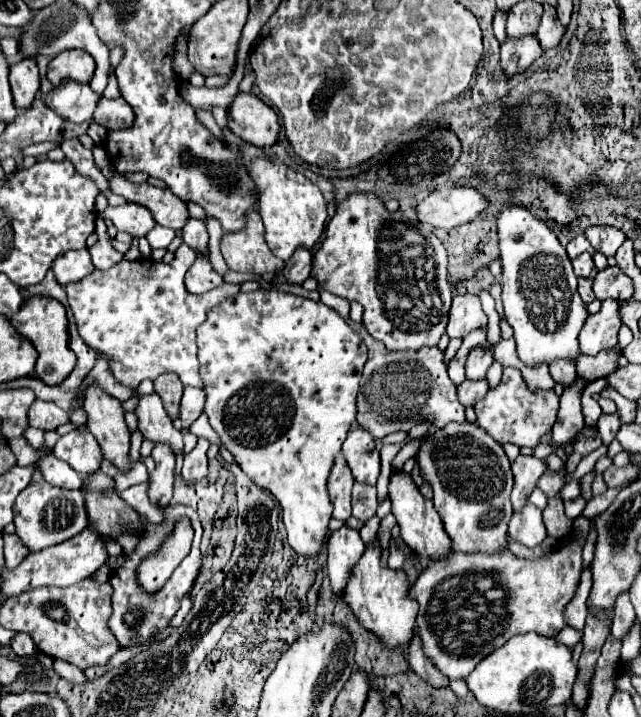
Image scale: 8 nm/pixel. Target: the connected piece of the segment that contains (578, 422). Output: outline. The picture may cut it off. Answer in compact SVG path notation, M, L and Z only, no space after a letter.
M577 377L569 387L565 387L561 395L561 409L552 427L552 440L562 444L569 441L583 429L583 413L581 413L581 393L587 387L587 381Z

